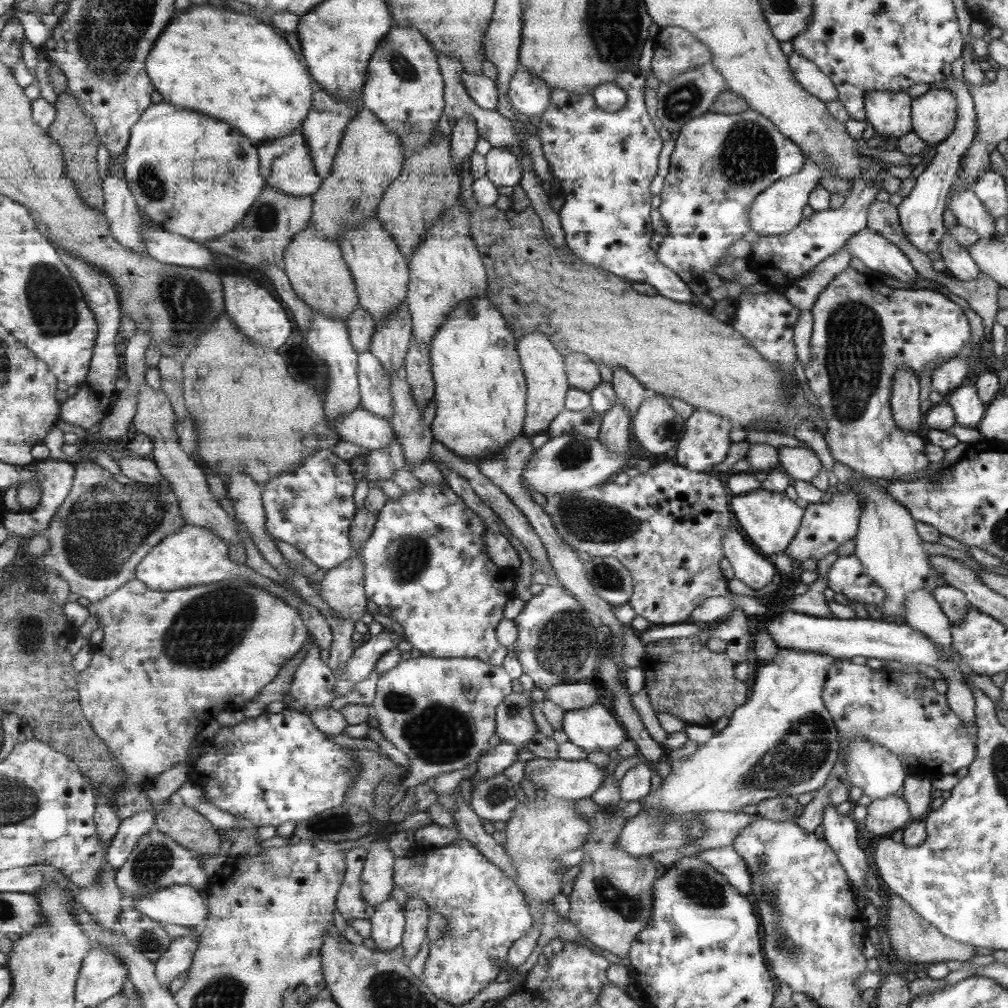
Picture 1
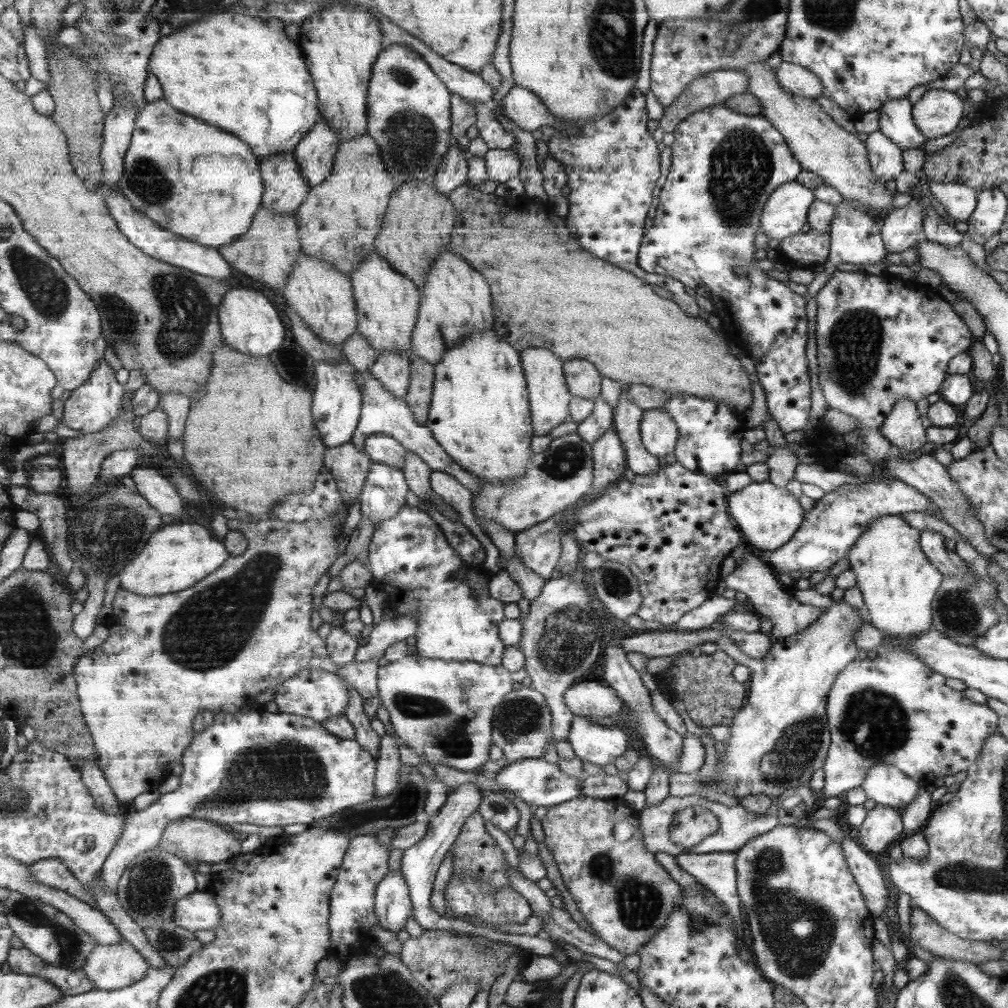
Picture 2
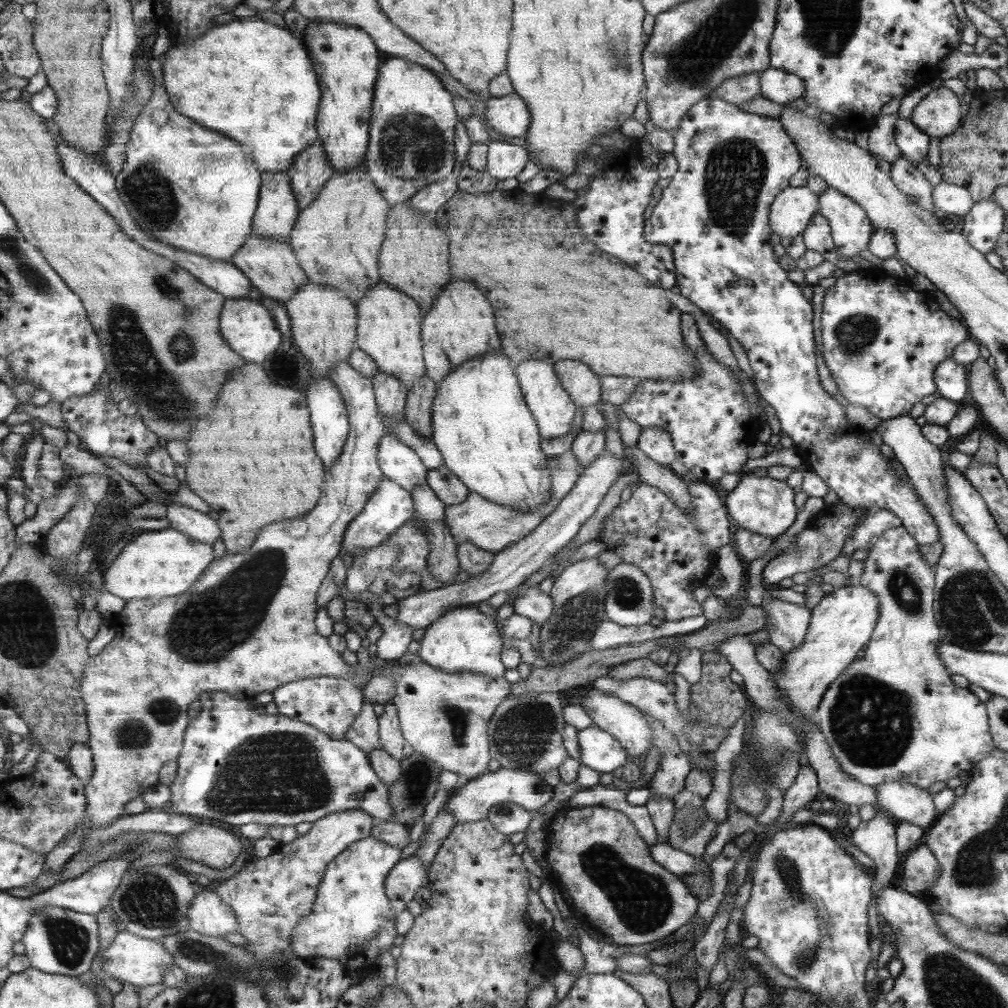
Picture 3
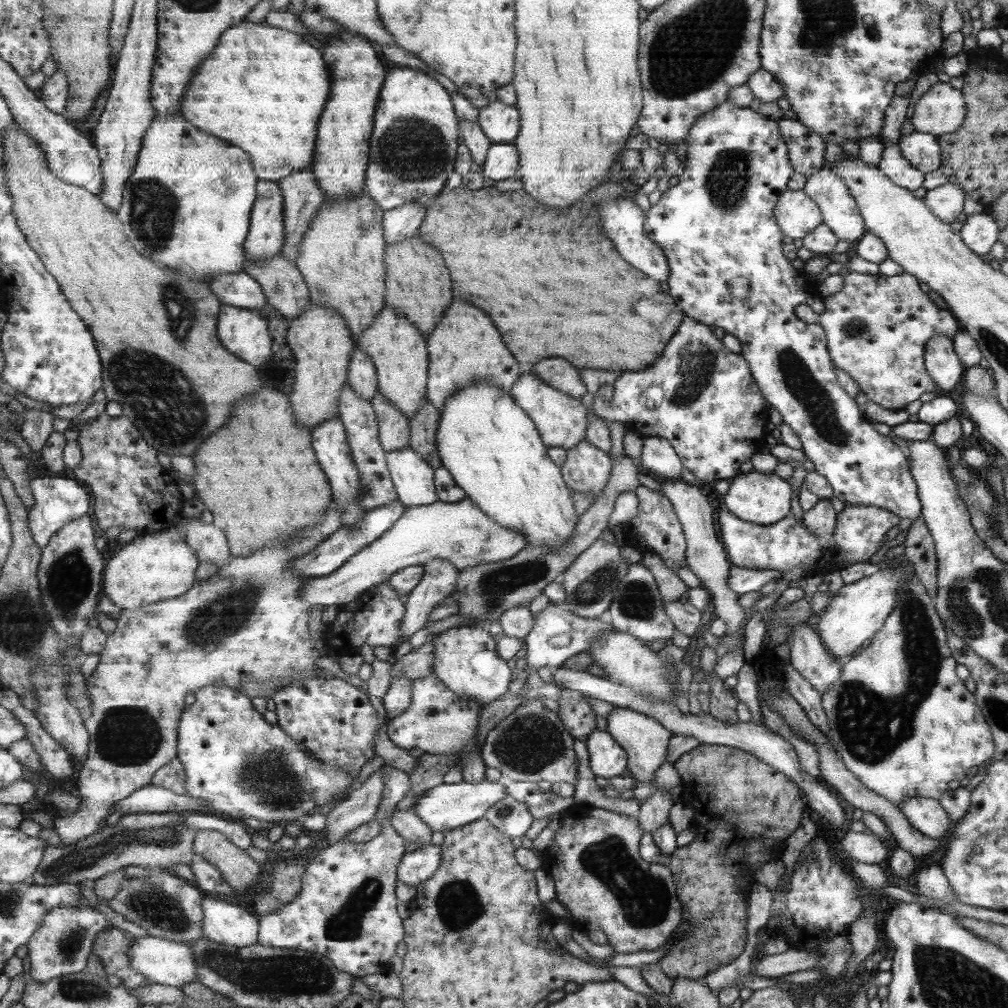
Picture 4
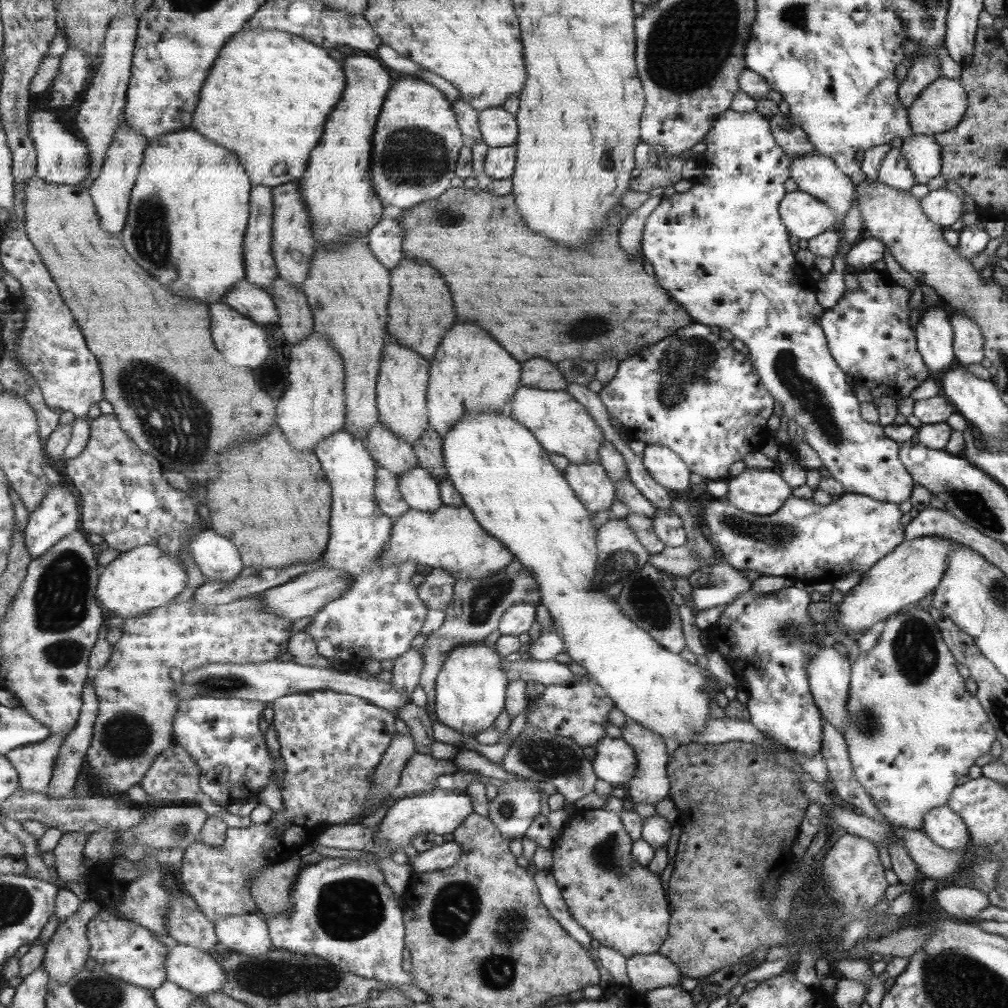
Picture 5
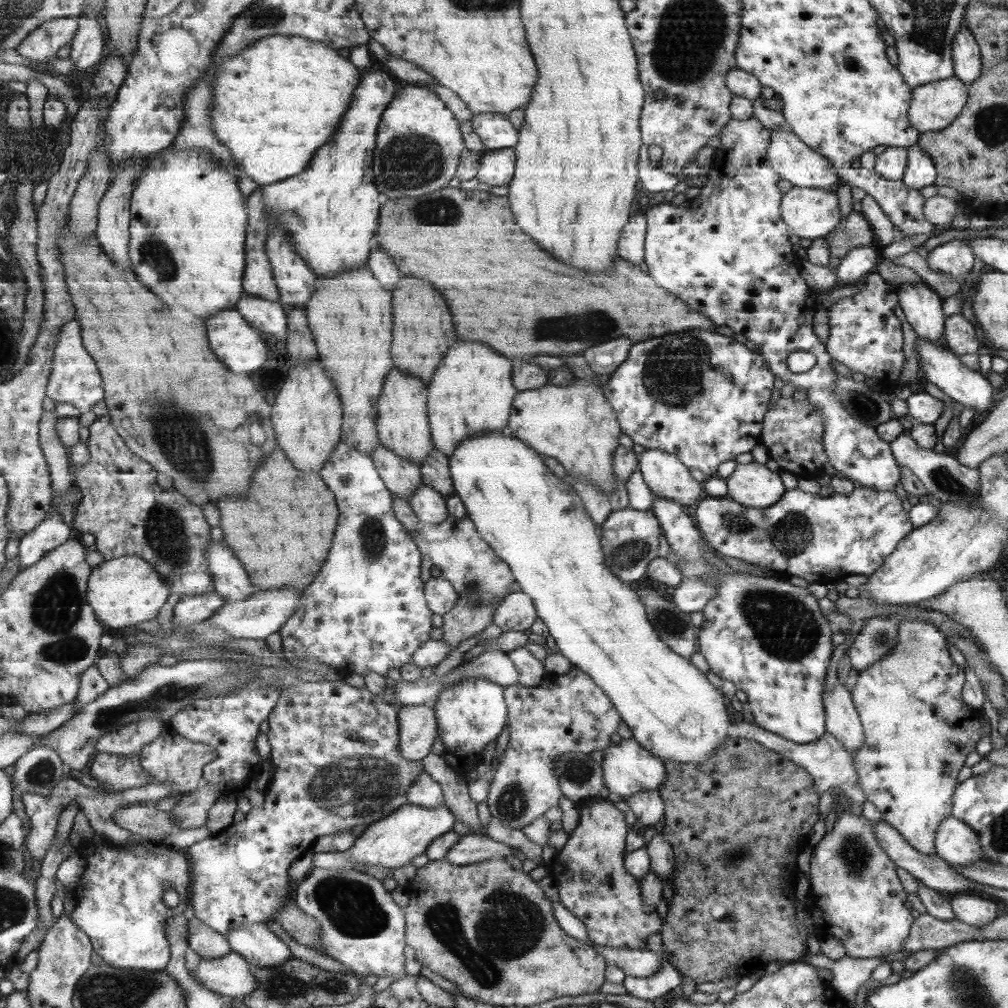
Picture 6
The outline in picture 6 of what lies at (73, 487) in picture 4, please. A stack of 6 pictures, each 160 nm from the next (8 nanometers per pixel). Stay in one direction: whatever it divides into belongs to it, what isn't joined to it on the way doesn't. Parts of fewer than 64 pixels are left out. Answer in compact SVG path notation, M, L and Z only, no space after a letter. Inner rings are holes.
M53 513L37 529L19 540L20 567L25 569L37 564L48 552L77 536L73 526L67 526L61 515Z

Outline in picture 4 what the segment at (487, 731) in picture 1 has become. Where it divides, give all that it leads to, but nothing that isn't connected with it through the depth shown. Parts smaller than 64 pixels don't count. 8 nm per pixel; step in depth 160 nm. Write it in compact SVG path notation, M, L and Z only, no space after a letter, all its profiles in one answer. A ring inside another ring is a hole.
M435 673L415 680L412 689L414 696L412 705L389 723L390 740L407 751L417 748L423 753L439 756L461 754L459 764L464 767L464 781L469 783L485 781L487 765L477 741L479 716L484 706L480 706L474 702L474 698L468 698L466 694L457 694L449 690Z

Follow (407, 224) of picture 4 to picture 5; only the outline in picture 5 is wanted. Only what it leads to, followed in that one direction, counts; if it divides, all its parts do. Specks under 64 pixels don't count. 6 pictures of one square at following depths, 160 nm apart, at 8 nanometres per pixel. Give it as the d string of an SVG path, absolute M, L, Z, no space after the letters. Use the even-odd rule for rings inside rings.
M383 219L369 236L369 245L385 268L397 268L404 260L403 230L400 219Z

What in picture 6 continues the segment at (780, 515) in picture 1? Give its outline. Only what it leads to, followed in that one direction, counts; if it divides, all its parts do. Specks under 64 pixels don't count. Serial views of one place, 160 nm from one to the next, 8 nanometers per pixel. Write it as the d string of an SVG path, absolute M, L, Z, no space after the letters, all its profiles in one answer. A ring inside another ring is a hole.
M758 462L735 463L733 472L726 478L725 496L743 506L764 509L775 505L785 491L779 473Z

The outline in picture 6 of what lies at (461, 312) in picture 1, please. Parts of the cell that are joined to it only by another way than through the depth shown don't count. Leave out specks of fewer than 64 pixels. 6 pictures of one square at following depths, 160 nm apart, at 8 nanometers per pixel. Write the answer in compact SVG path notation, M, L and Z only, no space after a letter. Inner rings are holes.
M506 431L502 432L486 432L485 434L478 434L473 438L467 438L465 442L459 445L459 448L454 452L450 458L450 469L452 470L452 479L456 486L456 494L459 495L466 504L468 510L468 518L476 523L477 530L480 531L481 536L496 550L496 553L508 565L508 569L512 571L512 577L519 591L526 594L536 608L536 616L547 627L548 640L554 646L555 651L561 653L569 660L571 666L584 671L588 677L612 701L617 714L623 720L623 725L632 733L632 740L635 740L645 750L652 752L661 762L675 761L685 765L695 765L707 761L726 740L725 732L727 728L731 727L729 724L729 714L727 714L727 706L723 696L707 682L707 678L699 672L697 668L688 659L682 655L678 655L676 651L672 651L668 645L656 633L656 629L652 623L648 621L647 611L644 603L640 601L640 595L635 594L628 583L621 582L616 575L611 573L609 567L605 564L603 548L600 546L599 530L589 519L583 504L579 498L575 498L575 492L571 486L565 486L559 477L548 469L546 463L543 461L543 456L536 453L532 447L527 443L523 443L515 435L508 434Z

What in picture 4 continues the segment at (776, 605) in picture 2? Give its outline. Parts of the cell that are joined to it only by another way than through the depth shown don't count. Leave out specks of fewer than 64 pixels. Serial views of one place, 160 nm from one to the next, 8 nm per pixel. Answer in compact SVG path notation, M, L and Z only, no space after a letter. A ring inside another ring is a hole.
M806 621L793 624L795 630L789 635L789 664L820 695L839 680L843 662L838 662L827 650L820 635L809 629Z

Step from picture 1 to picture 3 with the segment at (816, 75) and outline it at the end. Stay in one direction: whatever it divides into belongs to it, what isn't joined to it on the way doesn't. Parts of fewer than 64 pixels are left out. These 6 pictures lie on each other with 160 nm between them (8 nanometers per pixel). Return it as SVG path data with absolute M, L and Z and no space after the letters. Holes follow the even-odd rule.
M769 67L758 74L760 95L775 104L785 105L804 93L798 76Z

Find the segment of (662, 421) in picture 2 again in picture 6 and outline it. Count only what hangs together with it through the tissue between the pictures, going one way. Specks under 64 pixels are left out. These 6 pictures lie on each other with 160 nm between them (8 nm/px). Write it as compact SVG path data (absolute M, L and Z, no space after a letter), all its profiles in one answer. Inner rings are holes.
M645 449L637 455L639 472L653 496L667 498L681 506L699 500L701 486L695 482L684 463L668 451Z

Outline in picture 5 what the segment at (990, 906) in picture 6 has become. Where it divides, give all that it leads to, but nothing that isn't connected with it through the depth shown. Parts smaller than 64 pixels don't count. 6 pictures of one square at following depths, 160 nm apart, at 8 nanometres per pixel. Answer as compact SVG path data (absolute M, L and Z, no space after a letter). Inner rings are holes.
M941 886L935 889L935 902L949 916L956 916L963 921L971 921L972 916L989 906L989 899L981 891L961 886Z

